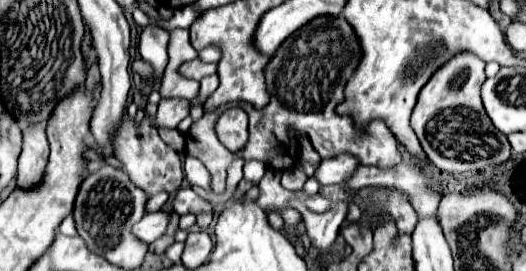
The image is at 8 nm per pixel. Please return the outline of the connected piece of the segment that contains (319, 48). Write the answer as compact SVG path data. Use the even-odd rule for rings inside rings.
M319 16L295 30L273 54L265 66L265 82L271 92L271 100L263 110L251 106L249 102L231 102L217 108L213 114L203 114L201 120L193 122L191 130L185 134L185 152L199 158L211 172L211 188L215 194L227 188L227 168L233 160L261 160L267 168L285 172L295 166L299 158L295 150L295 132L305 132L321 158L333 158L339 152L349 152L359 158L361 164L373 166L393 166L399 162L397 140L383 120L371 120L363 128L357 128L351 116L337 116L335 108L345 100L345 84L357 70L363 58L361 42L345 22L343 16ZM231 106L239 106L249 112L249 142L243 150L227 150L215 132L219 116Z

